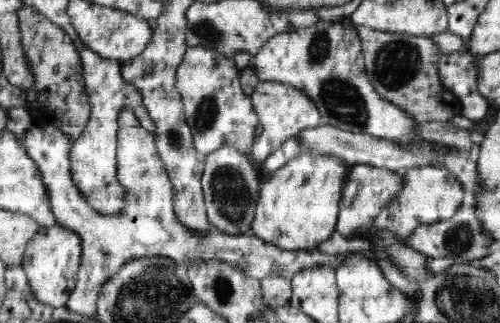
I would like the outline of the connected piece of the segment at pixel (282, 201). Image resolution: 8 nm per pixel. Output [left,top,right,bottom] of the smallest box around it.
[251,148,349,251]

